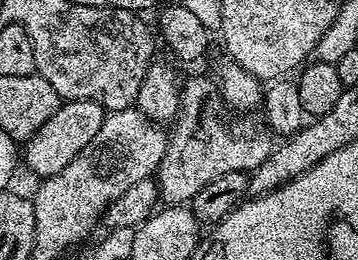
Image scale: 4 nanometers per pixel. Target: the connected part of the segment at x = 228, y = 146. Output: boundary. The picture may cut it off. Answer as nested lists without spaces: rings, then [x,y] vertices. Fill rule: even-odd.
[[[208,80],[183,81],[182,95],[180,97],[180,111],[176,113],[174,127],[176,127],[176,138],[170,144],[170,158],[165,158],[156,168],[155,182],[160,190],[160,200],[168,206],[184,206],[192,201],[194,194],[206,186],[206,182],[214,182],[218,174],[226,174],[228,171],[248,172],[251,169],[262,166],[266,158],[270,158],[274,147],[274,140],[263,127],[256,128],[253,132],[236,132],[224,125],[222,117],[216,113],[216,104],[221,103],[220,94],[215,83]]]

